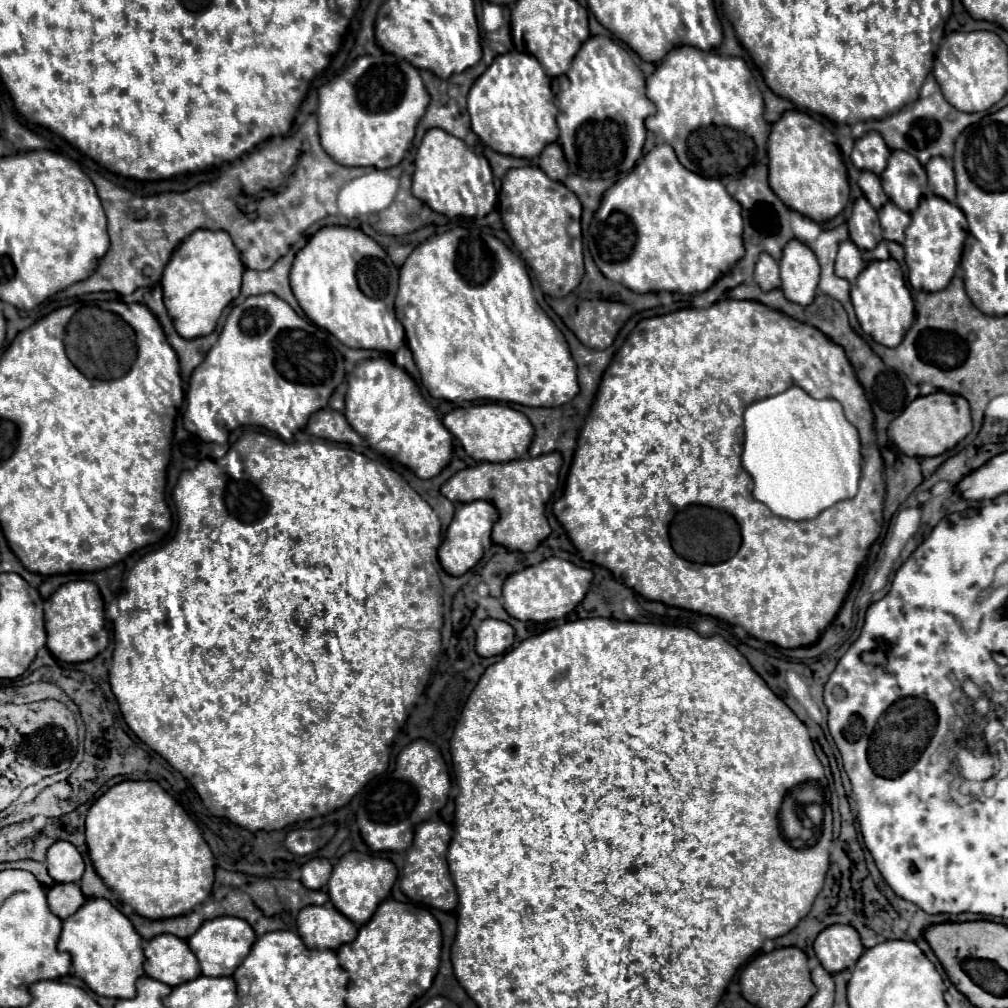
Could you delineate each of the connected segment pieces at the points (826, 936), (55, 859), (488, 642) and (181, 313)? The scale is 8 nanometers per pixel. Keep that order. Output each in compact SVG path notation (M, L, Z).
M849 925L827 927L817 935L813 947L815 947L817 959L831 975L843 969L853 969L857 959L865 951L861 937Z
M57 841L49 847L46 853L46 863L49 875L57 883L79 881L85 871L83 857L67 841Z
M485 619L477 629L475 651L481 657L501 655L505 649L513 645L513 639L515 639L515 631L509 623L499 619Z
M199 229L183 239L171 255L161 279L165 307L177 327L177 333L185 339L209 335L223 309L239 295L243 271L245 267L239 259L239 251L225 231Z

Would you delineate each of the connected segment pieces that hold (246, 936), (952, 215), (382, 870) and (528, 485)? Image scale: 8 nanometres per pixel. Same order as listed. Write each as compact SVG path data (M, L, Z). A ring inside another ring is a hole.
M223 915L223 917L215 917L215 919L205 921L187 939L187 943L189 943L191 951L197 955L199 963L201 963L201 973L203 975L209 975L209 977L229 977L241 965L245 955L249 955L255 939L257 939L255 931L251 929L251 925L245 919Z
M923 197L919 207L911 213L911 225L905 231L907 241L903 243L905 247L905 263L909 267L909 283L917 291L941 291L949 285L955 267L959 265L961 251L963 251L963 241L967 235L967 219L963 211L937 197Z
M349 851L335 865L331 879L327 883L327 891L329 891L329 897L331 897L333 905L337 907L337 911L341 911L347 919L353 919L353 923L363 925L371 919L377 905L383 899L387 899L395 879L397 879L397 867L389 859L375 857L371 853Z
M557 451L509 463L479 463L447 479L441 487L441 493L453 503L467 503L467 499L491 499L491 503L499 509L499 521L493 525L491 533L493 543L503 545L511 551L527 553L535 551L537 545L551 533L545 517L545 503L557 489L561 463L563 457Z

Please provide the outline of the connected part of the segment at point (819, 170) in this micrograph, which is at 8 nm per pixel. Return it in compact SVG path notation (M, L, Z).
M797 109L785 111L783 117L773 123L769 141L769 185L777 197L801 215L823 223L839 215L849 201L847 169L843 165L836 138L821 123Z

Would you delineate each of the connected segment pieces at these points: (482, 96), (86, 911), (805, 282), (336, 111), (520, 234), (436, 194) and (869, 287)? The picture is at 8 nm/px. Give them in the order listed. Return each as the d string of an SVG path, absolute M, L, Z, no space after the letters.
M518 51L497 55L487 71L471 85L467 111L477 137L497 153L531 159L545 145L557 141L557 107L553 103L551 79L533 55Z
M87 899L69 919L65 919L57 949L71 955L75 975L97 995L115 999L131 999L137 995L135 983L145 975L143 939L133 923L107 899Z
M791 239L783 249L779 267L785 297L803 307L809 305L815 299L819 283L819 261L815 253L799 239Z
M383 53L379 57L363 55L353 61L351 67L347 67L337 79L323 85L319 89L319 135L321 145L327 151L327 155L341 163L343 167L377 167L387 169L397 165L405 151L409 149L409 143L415 137L415 127L419 119L423 117L425 109L429 105L429 93L421 81L419 69L415 69L409 61L397 59L395 55Z
M539 167L509 169L499 193L499 213L521 258L531 267L543 293L565 297L584 275L582 205L563 183L549 179Z
M429 129L417 149L413 195L448 218L483 218L497 207L498 201L498 191L487 159L475 153L461 139L441 129Z
M895 259L867 263L867 267L861 271L855 285L851 287L851 301L863 333L871 335L877 343L885 347L897 347L903 341L909 327L913 325L915 305L905 285L901 267Z

